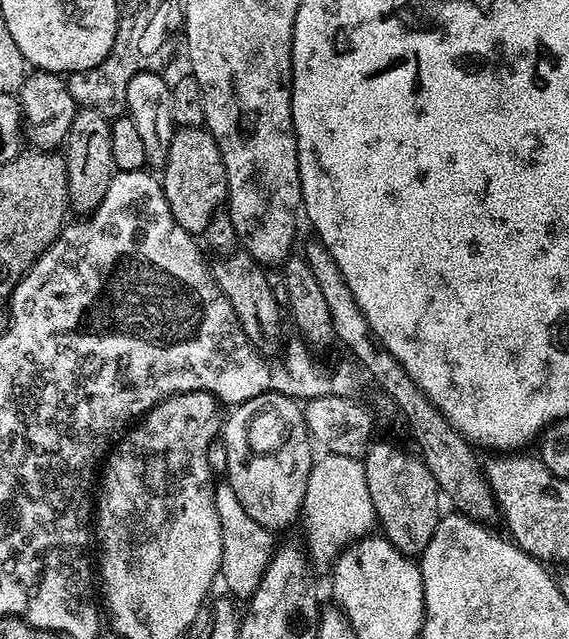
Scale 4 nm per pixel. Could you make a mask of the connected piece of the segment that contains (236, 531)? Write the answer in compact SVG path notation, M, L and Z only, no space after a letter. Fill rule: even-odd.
M218 483L214 487L213 493L215 494L215 510L219 514L219 526L223 538L219 576L222 581L225 579L230 597L248 598L259 586L259 582L271 562L275 551L274 533L268 528L259 526L259 522L255 522L255 518L251 518L251 514L247 514L247 510L243 510L243 502L239 502L239 498L235 498L235 490L231 490L229 483Z

